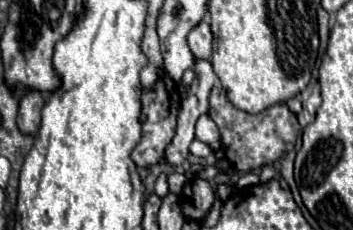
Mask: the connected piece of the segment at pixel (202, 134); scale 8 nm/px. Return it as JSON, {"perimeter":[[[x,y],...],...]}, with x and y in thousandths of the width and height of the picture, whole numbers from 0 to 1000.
{"perimeter":[[[572,500],[555,535],[555,604],[572,613],[572,622],[589,622],[606,657],[618,657],[629,630],[623,630],[623,578],[612,561],[612,535],[589,509],[589,500]]]}

